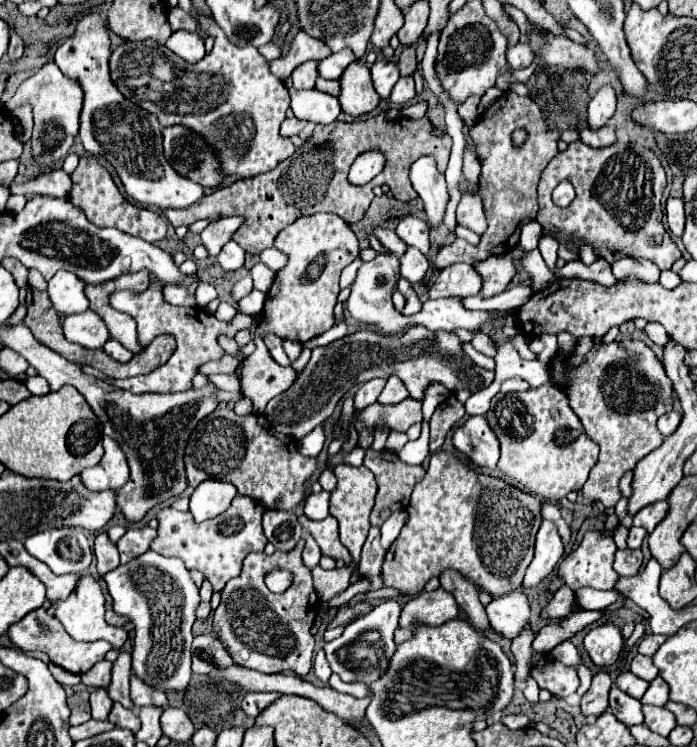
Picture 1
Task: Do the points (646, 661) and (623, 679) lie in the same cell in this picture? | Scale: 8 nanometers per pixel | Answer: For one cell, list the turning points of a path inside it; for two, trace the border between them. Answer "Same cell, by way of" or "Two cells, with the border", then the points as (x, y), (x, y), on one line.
Two cells, with the border (628, 667), (629, 671), (632, 672), (632, 674), (635, 674), (636, 676), (638, 676), (638, 678), (646, 680), (646, 682), (649, 683)

